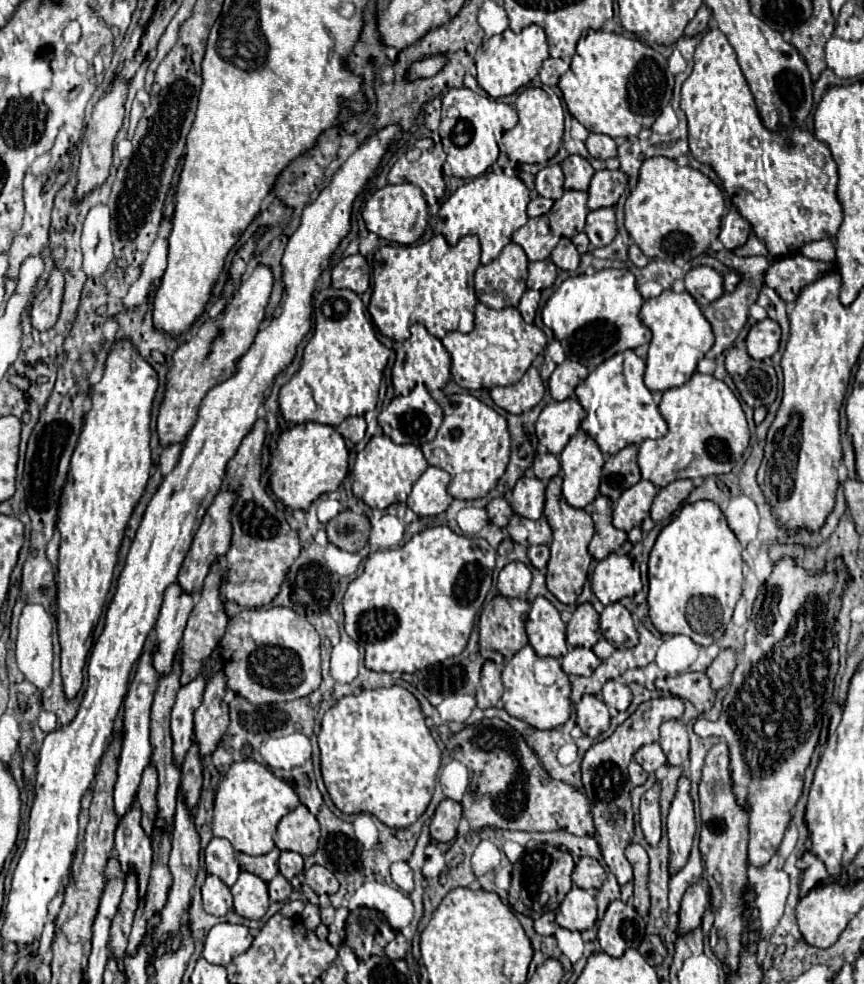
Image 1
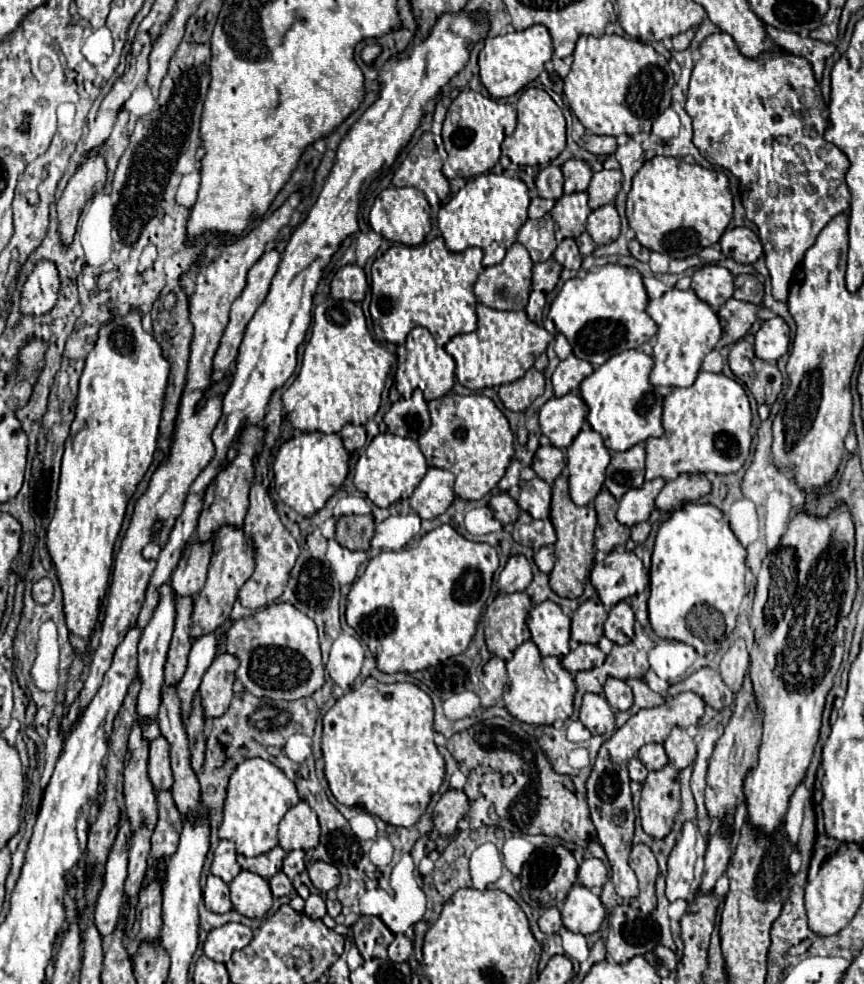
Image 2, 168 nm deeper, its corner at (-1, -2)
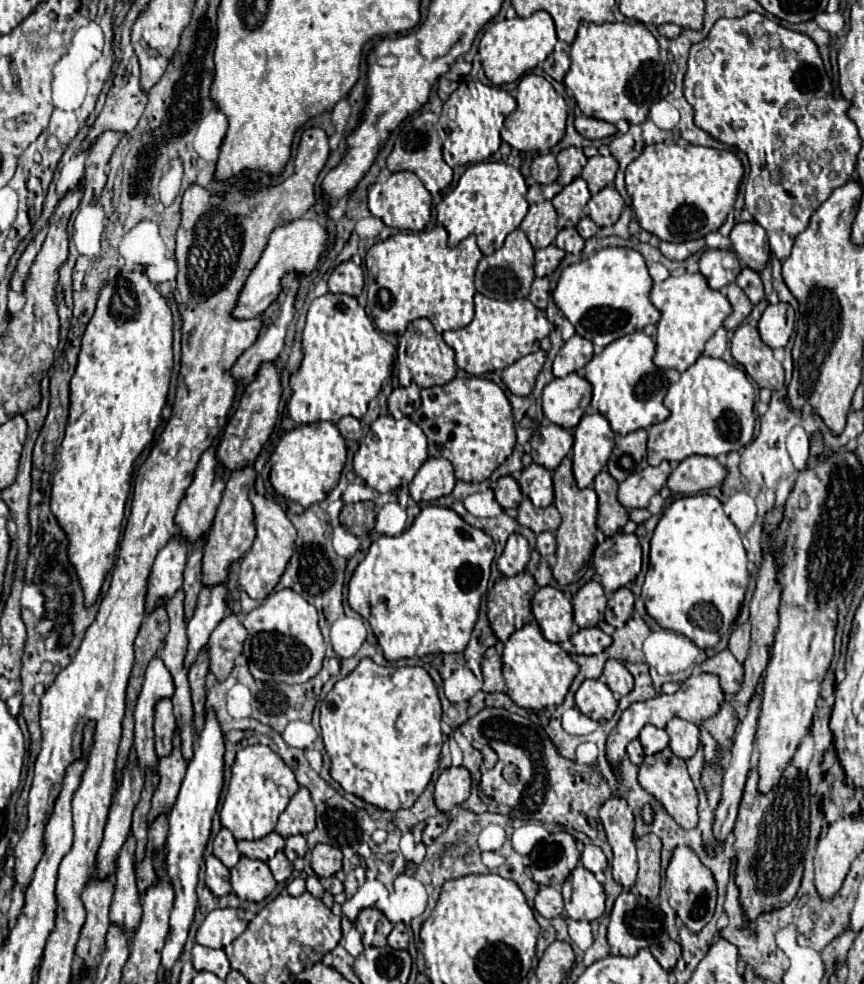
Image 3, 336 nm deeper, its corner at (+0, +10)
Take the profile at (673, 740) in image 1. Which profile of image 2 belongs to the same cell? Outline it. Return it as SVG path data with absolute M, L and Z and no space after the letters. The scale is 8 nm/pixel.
M673 728L663 746L665 746L665 752L667 752L667 756L669 756L669 762L671 762L673 766L677 766L679 770L683 770L683 768L687 768L689 764L695 762L695 756L697 756L697 752L695 752L695 742L693 742L693 738L687 734L687 730L683 730L683 728Z

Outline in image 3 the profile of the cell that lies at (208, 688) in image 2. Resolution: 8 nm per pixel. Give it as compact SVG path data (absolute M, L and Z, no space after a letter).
M226 616L210 636L210 672L218 682L224 682L234 668L234 658L240 656L242 644L246 640L246 628L238 616Z

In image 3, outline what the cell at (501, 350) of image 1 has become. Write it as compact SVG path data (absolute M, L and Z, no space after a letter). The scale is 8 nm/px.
M476 294L474 304L476 304L476 314L468 326L442 334L446 344L452 346L456 352L458 368L462 368L472 376L504 370L506 366L514 364L518 358L538 352L540 340L546 338L554 328L548 322L546 314L540 308L536 308L528 298L500 302L486 298L484 294Z

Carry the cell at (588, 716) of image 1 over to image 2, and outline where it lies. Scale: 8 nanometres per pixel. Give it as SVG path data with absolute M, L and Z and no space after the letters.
M585 694L579 720L591 734L605 734L615 728L615 716L603 694Z

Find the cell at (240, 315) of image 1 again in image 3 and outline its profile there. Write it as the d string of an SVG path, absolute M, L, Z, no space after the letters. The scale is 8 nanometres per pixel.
M294 220L290 224L278 226L270 234L270 240L268 240L256 268L250 272L248 280L244 282L236 308L232 308L232 316L236 316L238 320L244 320L244 318L250 320L250 318L260 316L276 300L276 296L280 292L280 278L286 272L310 274L316 268L318 258L324 250L324 242L326 242L326 230L316 220Z

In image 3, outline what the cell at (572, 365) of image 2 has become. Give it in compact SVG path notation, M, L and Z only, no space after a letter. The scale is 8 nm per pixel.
M574 334L562 348L560 352L556 354L554 358L554 366L552 366L552 372L556 378L566 378L568 374L572 372L578 372L582 370L594 356L594 346L590 340Z

